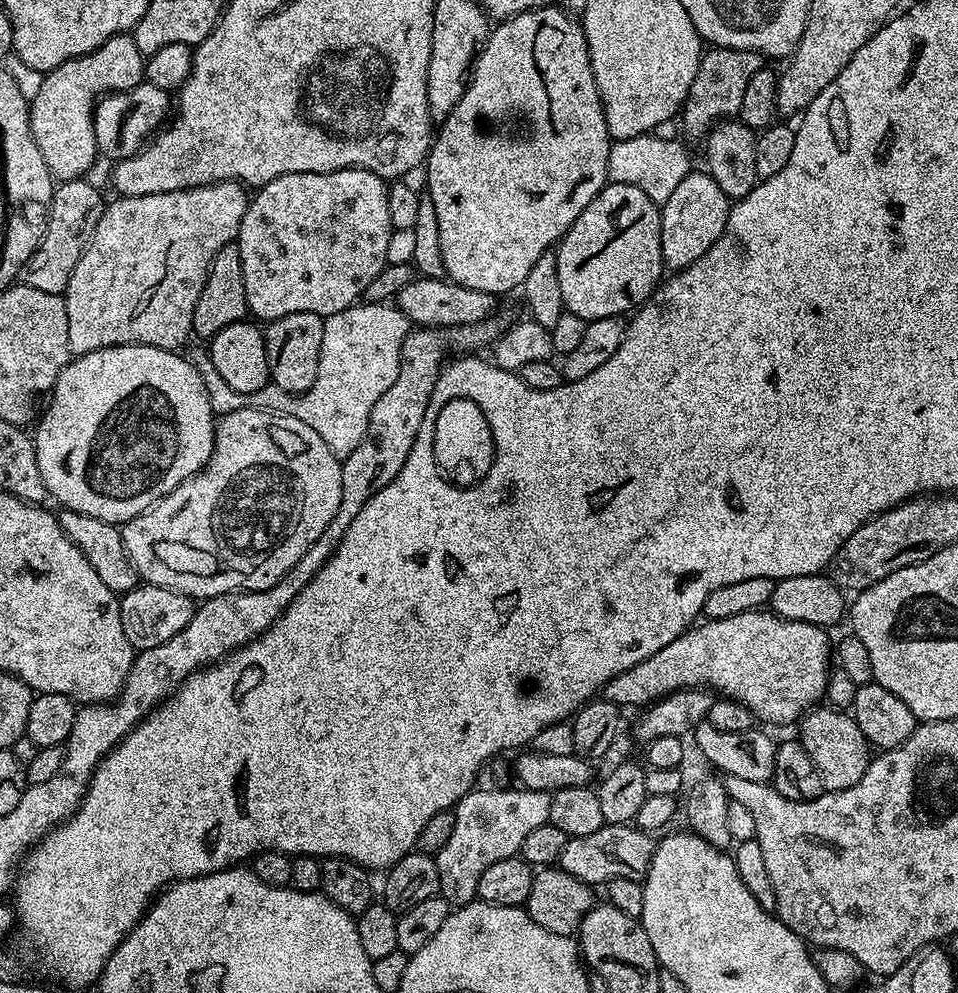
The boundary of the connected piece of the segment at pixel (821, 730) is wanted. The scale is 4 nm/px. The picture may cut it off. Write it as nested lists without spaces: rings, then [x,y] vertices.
[[[831,706],[813,707],[799,721],[799,728],[800,745],[806,750],[806,754],[810,754],[810,762],[814,762],[814,770],[818,770],[825,792],[846,790],[854,786],[854,782],[858,782],[862,774],[866,774],[870,759],[870,745],[862,730],[858,730],[856,719],[847,711]]]

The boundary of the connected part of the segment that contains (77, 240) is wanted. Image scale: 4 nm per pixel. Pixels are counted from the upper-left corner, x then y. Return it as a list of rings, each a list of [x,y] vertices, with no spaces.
[[[88,178],[66,180],[53,187],[46,230],[34,254],[30,254],[30,258],[22,266],[19,283],[46,294],[64,295],[70,274],[74,274],[74,266],[78,266],[78,258],[82,258],[90,242],[90,234],[94,234],[94,226],[98,226],[98,218],[102,218],[106,207],[106,200],[100,197],[99,190],[90,181]]]

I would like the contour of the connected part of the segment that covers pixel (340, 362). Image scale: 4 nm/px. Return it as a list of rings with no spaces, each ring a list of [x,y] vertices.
[[[357,302],[352,307],[342,310],[333,316],[324,317],[324,329],[322,330],[322,354],[318,358],[318,378],[314,378],[314,386],[310,386],[310,390],[302,393],[287,392],[282,390],[282,386],[269,382],[266,386],[262,386],[262,390],[254,390],[249,396],[244,396],[238,390],[234,390],[231,386],[226,386],[226,382],[222,378],[222,374],[218,374],[218,370],[214,370],[214,362],[211,355],[207,351],[200,352],[194,356],[194,363],[198,374],[202,374],[202,382],[206,382],[206,394],[210,394],[210,406],[217,417],[230,414],[234,410],[242,410],[243,408],[257,408],[263,412],[275,412],[277,416],[293,416],[302,422],[306,422],[306,426],[310,426],[310,430],[314,430],[318,434],[318,438],[322,438],[322,442],[326,442],[326,446],[330,446],[330,450],[335,456],[341,458],[349,456],[352,451],[360,447],[360,443],[364,441],[364,435],[368,429],[370,422],[370,410],[374,410],[374,402],[378,402],[378,398],[382,398],[382,394],[386,394],[386,390],[390,390],[390,386],[394,386],[394,378],[398,378],[400,373],[400,359],[402,358],[402,342],[406,342],[410,331],[410,321],[406,318],[406,314],[402,314],[402,310],[395,303],[385,302],[382,304],[370,304],[367,302]]]

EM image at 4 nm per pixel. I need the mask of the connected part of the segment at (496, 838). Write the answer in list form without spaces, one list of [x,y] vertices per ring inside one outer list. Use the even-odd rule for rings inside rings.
[[[496,786],[500,788],[477,787],[456,804],[456,821],[448,832],[440,852],[435,853],[438,866],[440,895],[449,905],[471,904],[477,899],[476,891],[482,873],[494,862],[517,855],[530,830],[534,826],[549,823],[551,795],[546,792],[530,792],[519,786]]]

